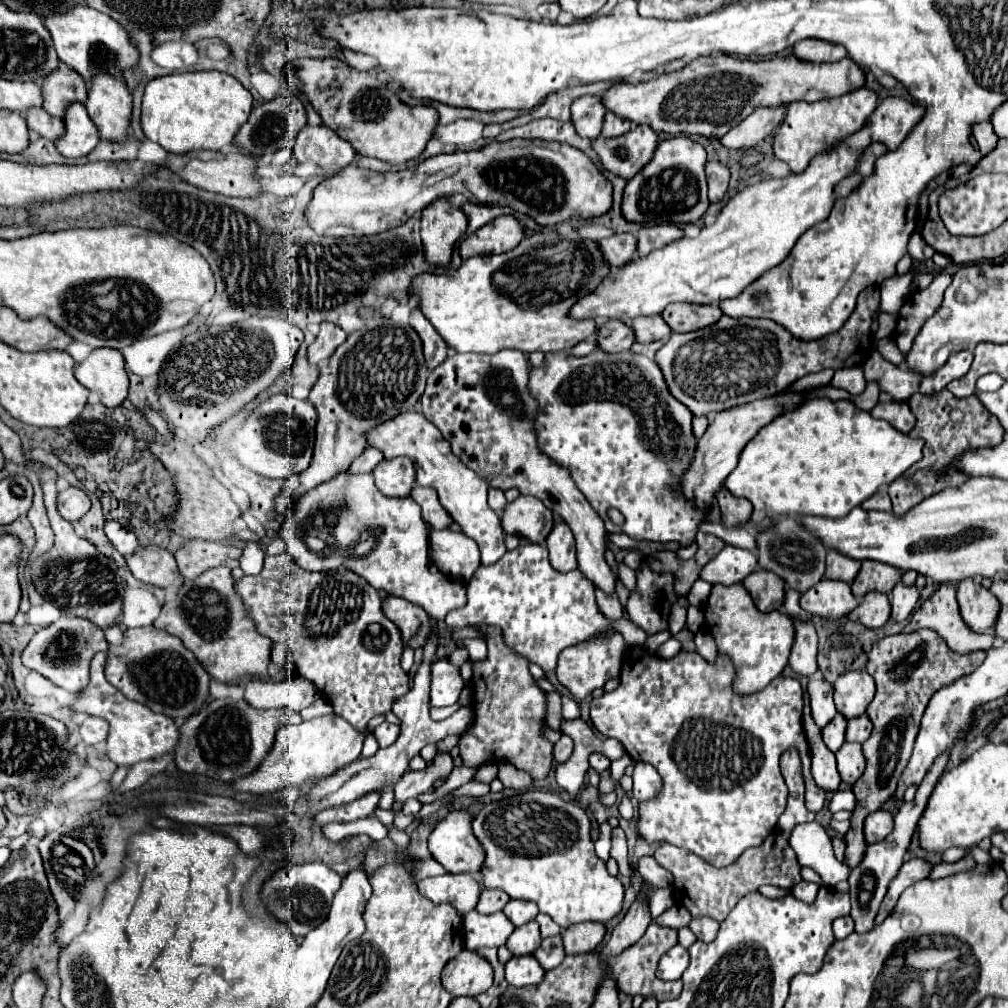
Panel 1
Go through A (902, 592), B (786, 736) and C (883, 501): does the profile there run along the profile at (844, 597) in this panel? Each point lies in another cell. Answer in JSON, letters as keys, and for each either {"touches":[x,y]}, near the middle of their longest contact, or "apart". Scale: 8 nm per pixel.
{"A":"apart","B":"apart","C":"apart"}

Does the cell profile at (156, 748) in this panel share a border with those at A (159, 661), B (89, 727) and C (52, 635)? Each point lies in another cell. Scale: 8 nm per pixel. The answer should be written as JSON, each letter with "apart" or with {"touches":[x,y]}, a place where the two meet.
{"A":{"touches":[132,699]},"B":{"touches":[106,722]},"C":{"touches":[89,668]}}

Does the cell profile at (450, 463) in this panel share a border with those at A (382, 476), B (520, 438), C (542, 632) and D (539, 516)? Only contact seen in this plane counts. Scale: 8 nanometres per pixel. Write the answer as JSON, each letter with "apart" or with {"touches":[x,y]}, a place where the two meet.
{"A":{"touches":[411,459]},"B":{"touches":[451,450]},"C":{"touches":[494,562]},"D":{"touches":[501,524]}}

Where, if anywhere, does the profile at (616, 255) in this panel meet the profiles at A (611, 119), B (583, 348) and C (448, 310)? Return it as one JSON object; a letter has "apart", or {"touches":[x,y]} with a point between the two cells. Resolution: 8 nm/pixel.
{"A":"apart","B":"apart","C":{"touches":[604,255]}}

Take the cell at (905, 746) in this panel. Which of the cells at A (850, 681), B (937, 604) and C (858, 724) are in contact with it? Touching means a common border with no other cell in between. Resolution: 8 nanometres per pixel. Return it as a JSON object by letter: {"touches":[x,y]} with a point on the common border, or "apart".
{"A":{"touches":[875,688]},"B":{"touches":[944,640]},"C":{"touches":[872,726]}}

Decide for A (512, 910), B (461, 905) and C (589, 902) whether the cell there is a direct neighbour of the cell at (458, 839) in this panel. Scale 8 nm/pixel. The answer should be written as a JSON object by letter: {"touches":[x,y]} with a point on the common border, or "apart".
{"A":"apart","B":{"touches":[459,872]},"C":{"touches":[478,843]}}

